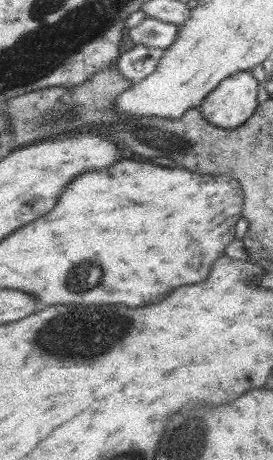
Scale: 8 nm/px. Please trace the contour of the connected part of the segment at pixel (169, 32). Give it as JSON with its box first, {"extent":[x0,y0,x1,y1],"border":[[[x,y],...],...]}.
{"extent":[128,17,179,48],"border":[[[146,17],[136,27],[128,32],[132,42],[136,45],[144,45],[158,48],[168,48],[177,37],[179,25],[160,22],[155,18]]]}

